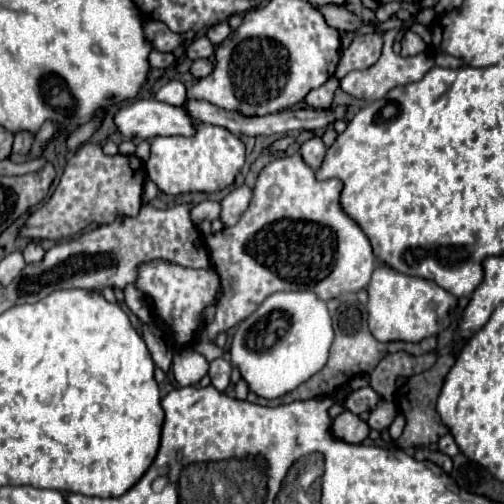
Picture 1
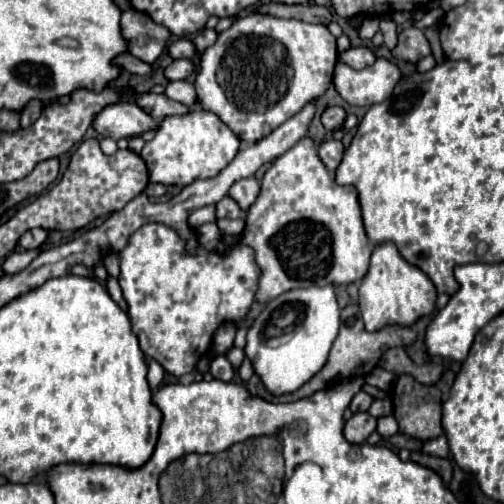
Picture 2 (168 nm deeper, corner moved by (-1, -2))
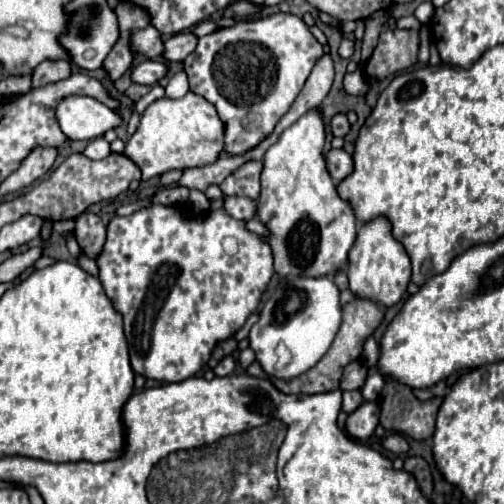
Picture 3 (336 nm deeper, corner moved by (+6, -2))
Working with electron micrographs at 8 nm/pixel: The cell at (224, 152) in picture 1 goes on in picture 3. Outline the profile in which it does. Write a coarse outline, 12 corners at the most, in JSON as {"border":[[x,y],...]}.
{"border":[[195,92],[159,98],[123,154],[143,180],[215,162],[223,122]]}

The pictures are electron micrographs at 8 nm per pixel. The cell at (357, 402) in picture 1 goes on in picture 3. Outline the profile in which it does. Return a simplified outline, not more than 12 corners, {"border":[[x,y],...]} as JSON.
{"border":[[359,390],[343,392],[343,412],[351,414],[361,406]]}

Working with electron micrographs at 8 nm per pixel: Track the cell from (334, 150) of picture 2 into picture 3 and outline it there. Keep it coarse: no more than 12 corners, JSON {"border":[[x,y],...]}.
{"border":[[345,150],[327,152],[327,168],[339,184],[353,172]]}

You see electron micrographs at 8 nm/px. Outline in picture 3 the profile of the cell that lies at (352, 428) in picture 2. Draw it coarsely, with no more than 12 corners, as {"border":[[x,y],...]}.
{"border":[[363,402],[347,416],[347,432],[367,440],[379,424],[379,404]]}

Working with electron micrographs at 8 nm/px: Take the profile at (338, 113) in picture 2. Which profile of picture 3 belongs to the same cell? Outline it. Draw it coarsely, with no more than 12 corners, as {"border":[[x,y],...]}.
{"border":[[345,114],[331,120],[333,136],[347,136],[351,124]]}

